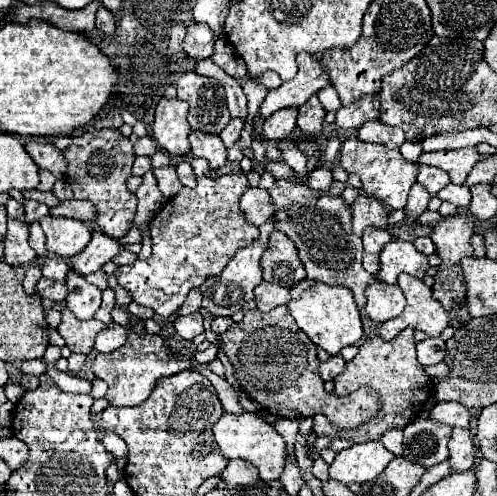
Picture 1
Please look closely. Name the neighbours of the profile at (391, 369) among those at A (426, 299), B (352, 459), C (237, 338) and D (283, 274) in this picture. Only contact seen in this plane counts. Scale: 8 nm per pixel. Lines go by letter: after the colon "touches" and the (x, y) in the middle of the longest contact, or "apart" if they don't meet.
A: touches (395, 336)
B: touches (367, 441)
C: touches (348, 394)
D: apart

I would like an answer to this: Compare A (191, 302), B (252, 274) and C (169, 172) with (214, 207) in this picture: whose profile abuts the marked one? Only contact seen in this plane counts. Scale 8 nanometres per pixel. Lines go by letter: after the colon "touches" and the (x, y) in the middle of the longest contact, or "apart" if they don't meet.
A: touches (185, 299)
B: touches (232, 257)
C: touches (175, 194)

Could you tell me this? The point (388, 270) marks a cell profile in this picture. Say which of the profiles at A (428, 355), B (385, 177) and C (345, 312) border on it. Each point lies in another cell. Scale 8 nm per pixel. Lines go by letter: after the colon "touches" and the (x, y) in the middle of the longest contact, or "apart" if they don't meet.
A: apart
B: apart
C: apart

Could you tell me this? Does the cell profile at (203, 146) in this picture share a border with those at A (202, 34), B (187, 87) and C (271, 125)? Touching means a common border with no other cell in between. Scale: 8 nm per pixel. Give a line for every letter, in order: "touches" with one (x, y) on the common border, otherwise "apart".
A: apart
B: touches (205, 132)
C: apart

